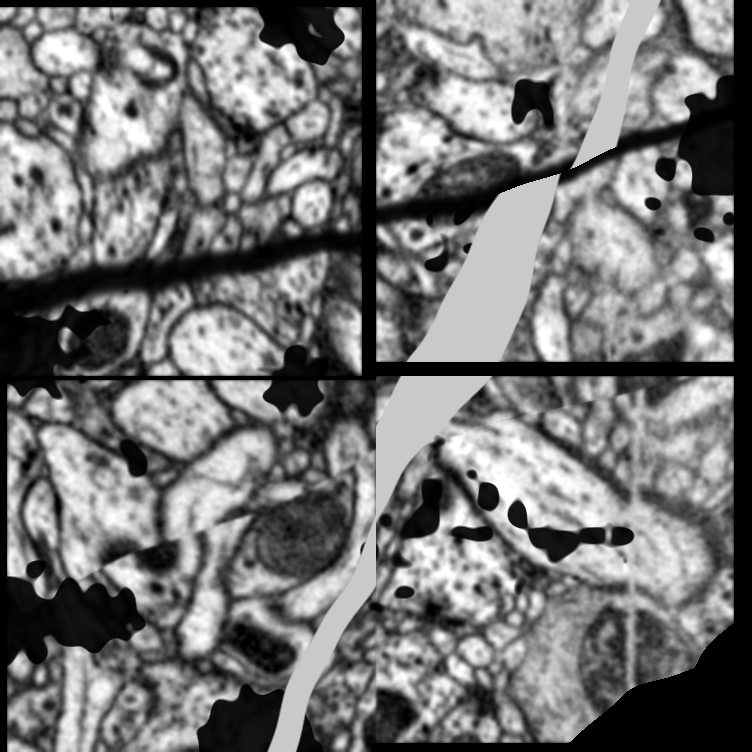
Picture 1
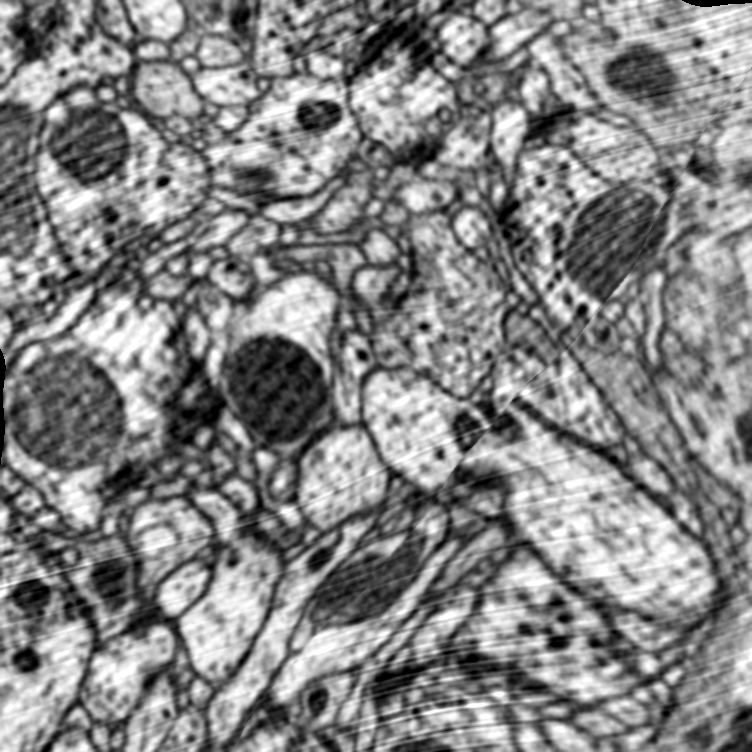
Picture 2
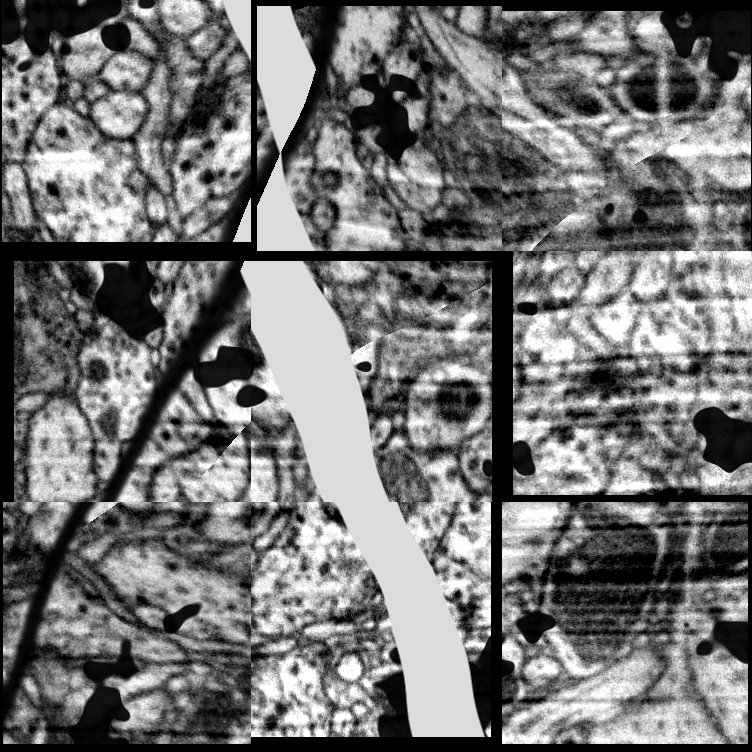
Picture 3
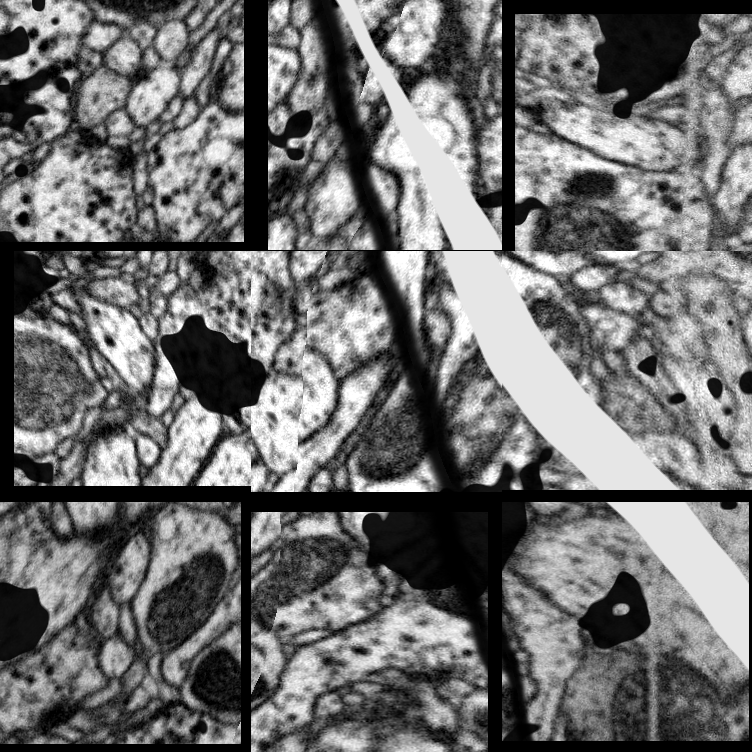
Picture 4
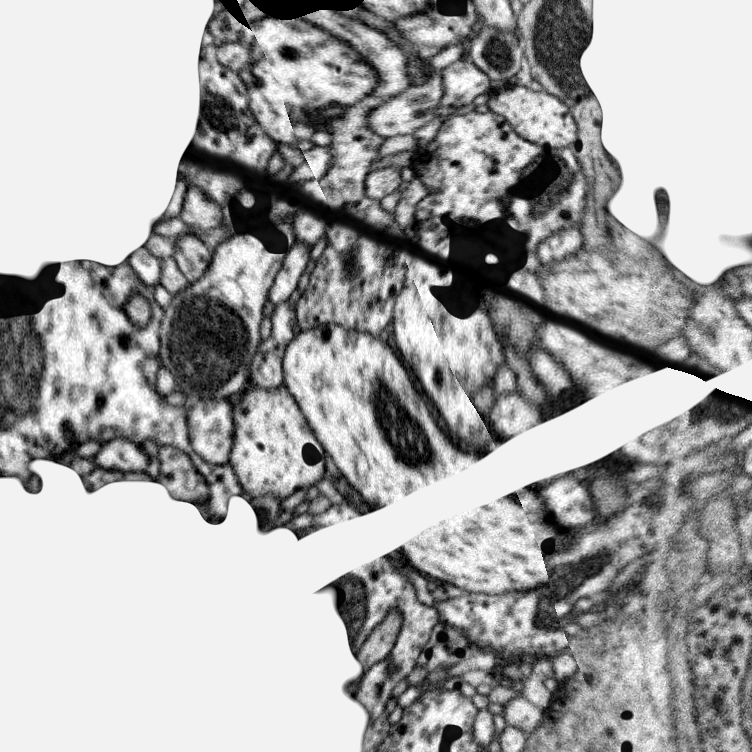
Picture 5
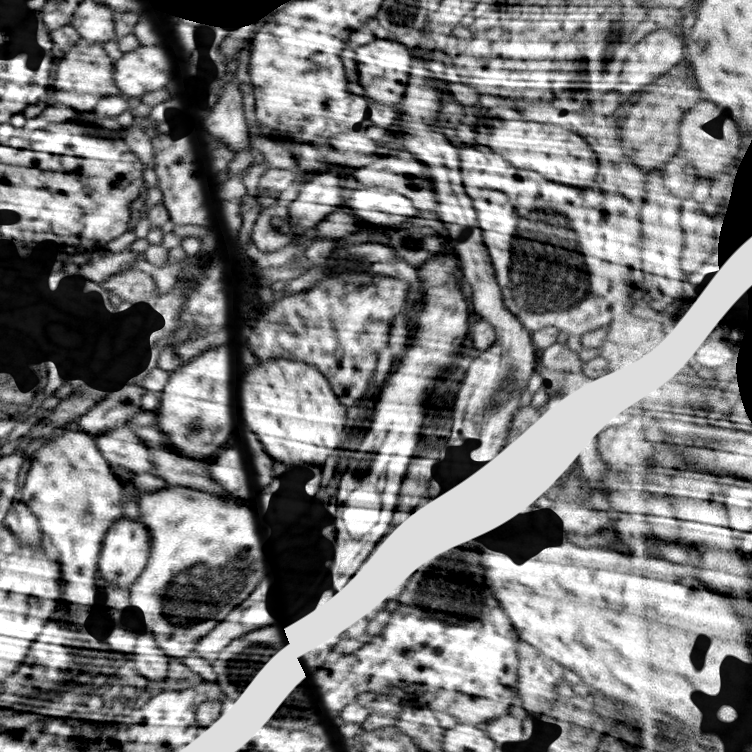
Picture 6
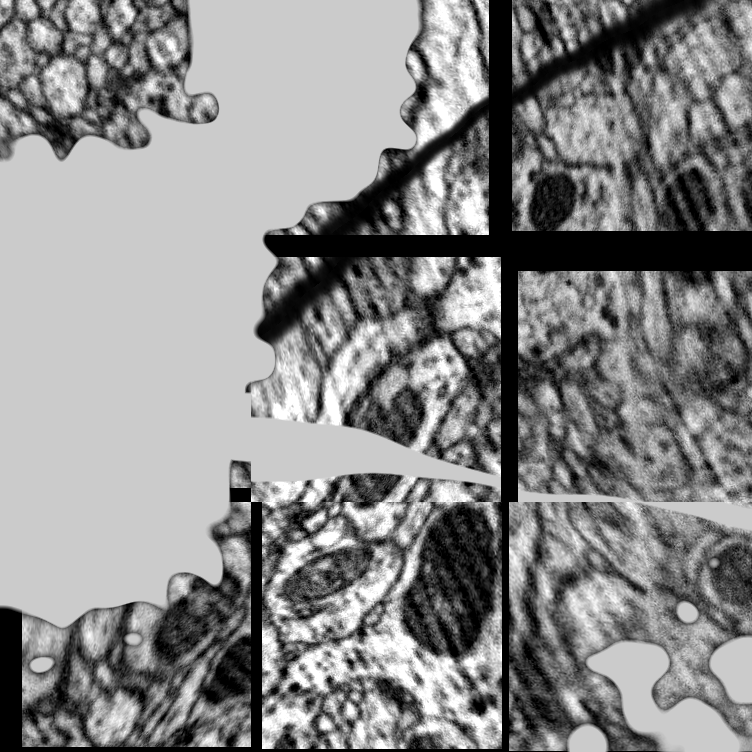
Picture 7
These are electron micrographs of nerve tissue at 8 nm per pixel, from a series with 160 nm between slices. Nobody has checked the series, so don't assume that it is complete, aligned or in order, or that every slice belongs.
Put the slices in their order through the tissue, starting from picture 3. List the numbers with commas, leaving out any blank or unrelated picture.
3, 7, 4, 6, 1, 2, 5

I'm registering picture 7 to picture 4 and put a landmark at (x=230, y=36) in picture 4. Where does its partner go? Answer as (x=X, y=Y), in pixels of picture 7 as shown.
(x=137, y=19)

